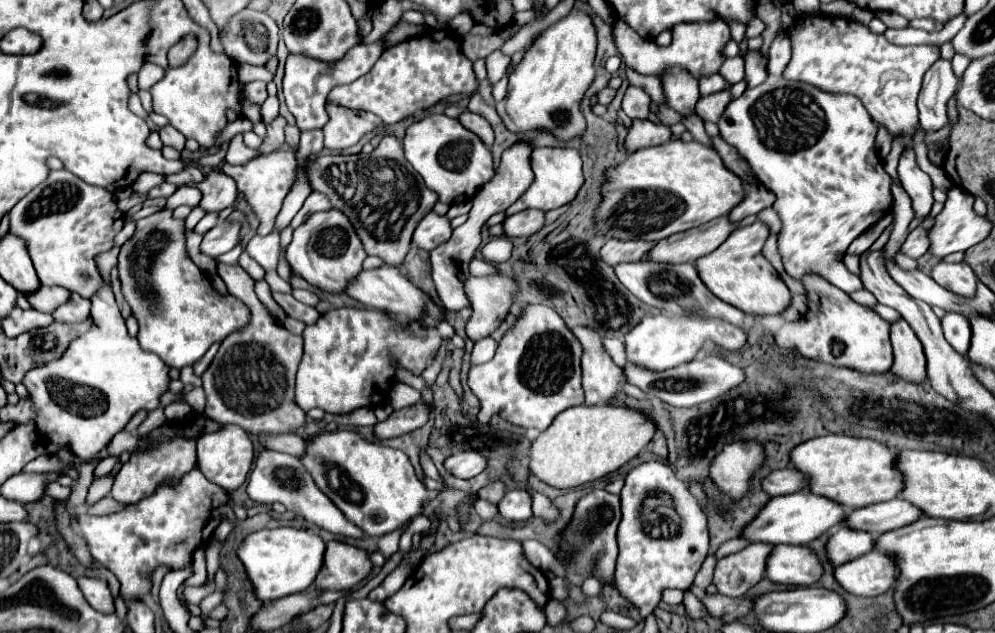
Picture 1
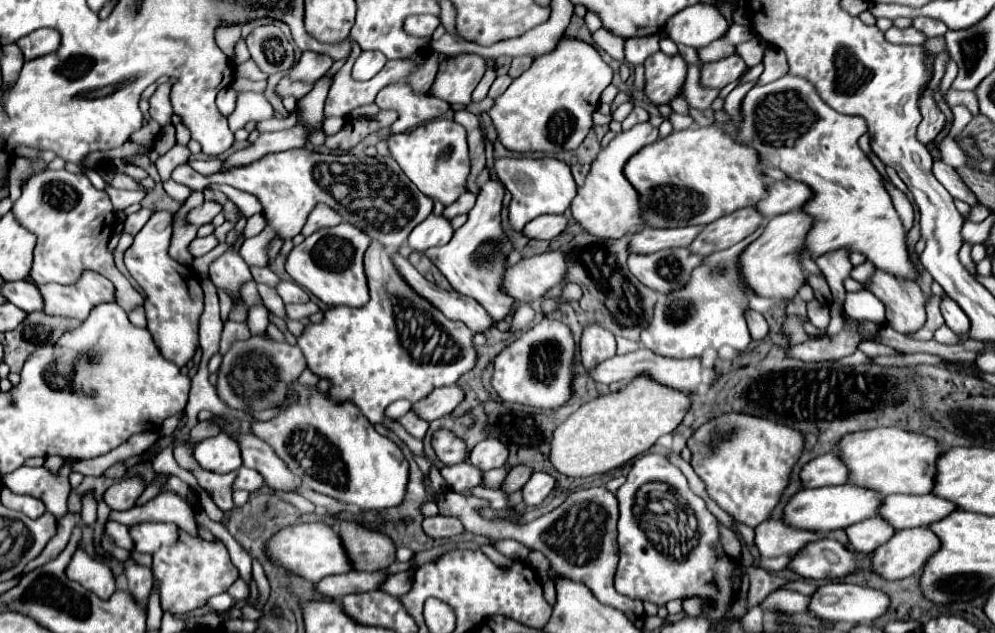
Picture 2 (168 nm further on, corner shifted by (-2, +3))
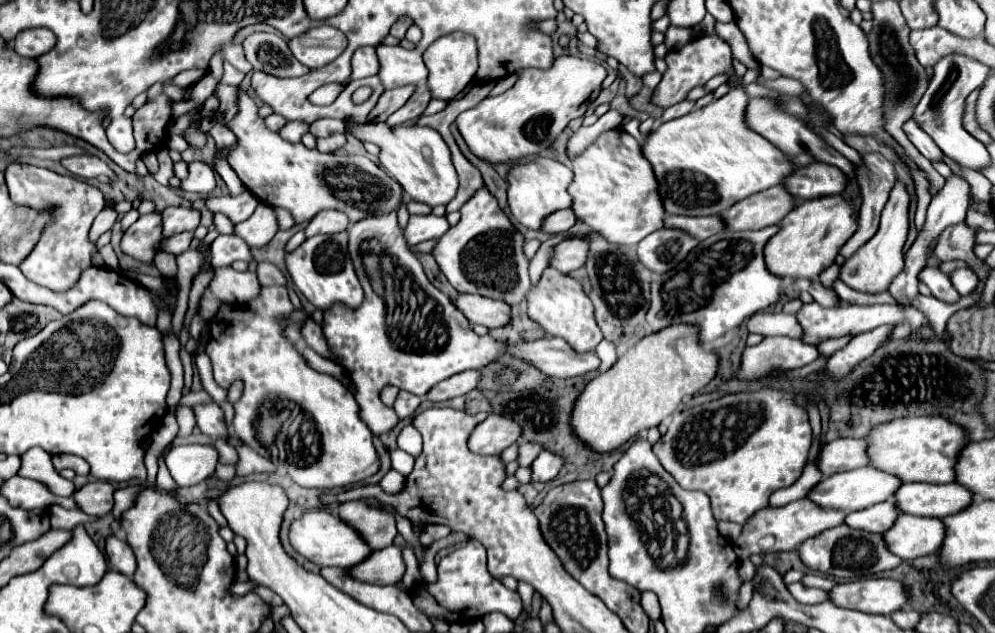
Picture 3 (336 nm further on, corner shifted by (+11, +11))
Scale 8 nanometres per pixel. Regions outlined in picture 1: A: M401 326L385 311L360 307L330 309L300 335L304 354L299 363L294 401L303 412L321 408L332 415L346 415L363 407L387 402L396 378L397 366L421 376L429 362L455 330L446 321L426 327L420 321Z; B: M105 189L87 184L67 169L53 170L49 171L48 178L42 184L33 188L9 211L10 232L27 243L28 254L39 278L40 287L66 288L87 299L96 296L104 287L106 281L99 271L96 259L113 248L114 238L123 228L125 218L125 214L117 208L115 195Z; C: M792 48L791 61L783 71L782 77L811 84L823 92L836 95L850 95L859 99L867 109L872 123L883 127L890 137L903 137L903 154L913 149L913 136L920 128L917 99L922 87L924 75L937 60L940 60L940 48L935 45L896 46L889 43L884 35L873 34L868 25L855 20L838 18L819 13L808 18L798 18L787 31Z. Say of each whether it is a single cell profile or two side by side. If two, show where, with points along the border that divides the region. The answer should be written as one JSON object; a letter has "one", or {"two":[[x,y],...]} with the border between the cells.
{"A":"one","B":"one","C":"one"}

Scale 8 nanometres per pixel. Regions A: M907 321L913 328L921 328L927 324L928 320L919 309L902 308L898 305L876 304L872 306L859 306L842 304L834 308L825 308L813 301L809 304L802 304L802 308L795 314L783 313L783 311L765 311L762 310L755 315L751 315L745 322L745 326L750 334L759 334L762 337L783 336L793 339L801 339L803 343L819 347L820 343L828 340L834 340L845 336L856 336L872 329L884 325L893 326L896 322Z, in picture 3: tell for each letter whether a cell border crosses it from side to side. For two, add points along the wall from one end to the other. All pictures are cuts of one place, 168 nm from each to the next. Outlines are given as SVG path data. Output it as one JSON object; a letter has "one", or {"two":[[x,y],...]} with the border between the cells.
{"A":{"two":[[795,313],[796,320],[801,326],[802,338]]}}

